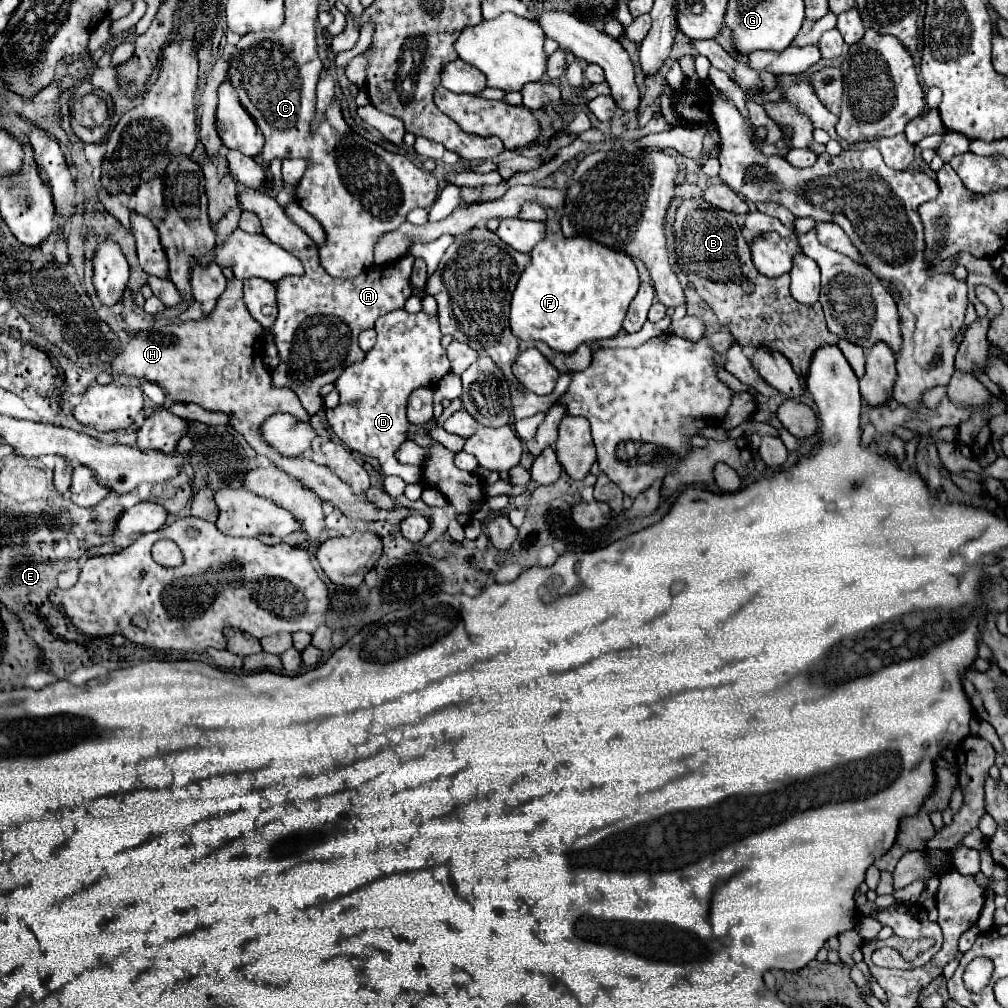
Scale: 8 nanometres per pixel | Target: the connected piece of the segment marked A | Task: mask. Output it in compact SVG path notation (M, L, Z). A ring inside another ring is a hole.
M245 189L239 193L239 205L245 211L257 213L263 233L275 245L295 255L305 267L301 277L285 277L275 285L279 315L271 329L275 333L281 363L271 377L273 385L293 389L309 415L315 415L321 409L321 405L317 405L321 401L319 389L325 383L335 383L347 365L365 359L365 351L357 343L359 333L371 329L381 315L403 309L405 301L413 295L411 267L415 259L405 255L385 267L371 265L355 279L337 279L321 267L317 245L285 215L283 207L279 207L273 197L255 189Z

